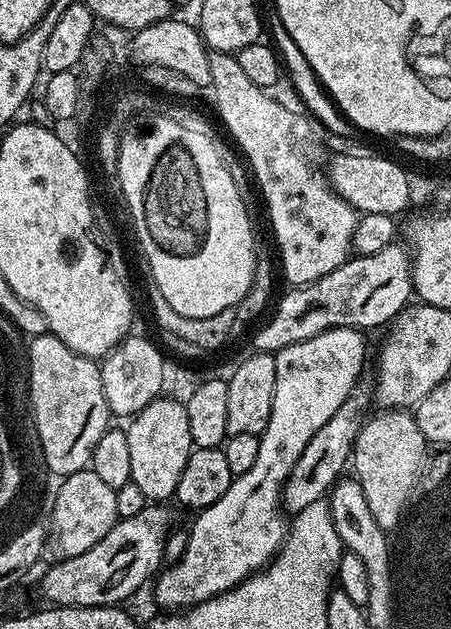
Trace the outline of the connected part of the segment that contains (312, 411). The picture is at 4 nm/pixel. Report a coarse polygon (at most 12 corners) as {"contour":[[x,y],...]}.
{"contour":[[349,326],[276,351],[255,464],[194,517],[153,598],[181,612],[277,557],[281,488],[358,385]]}

